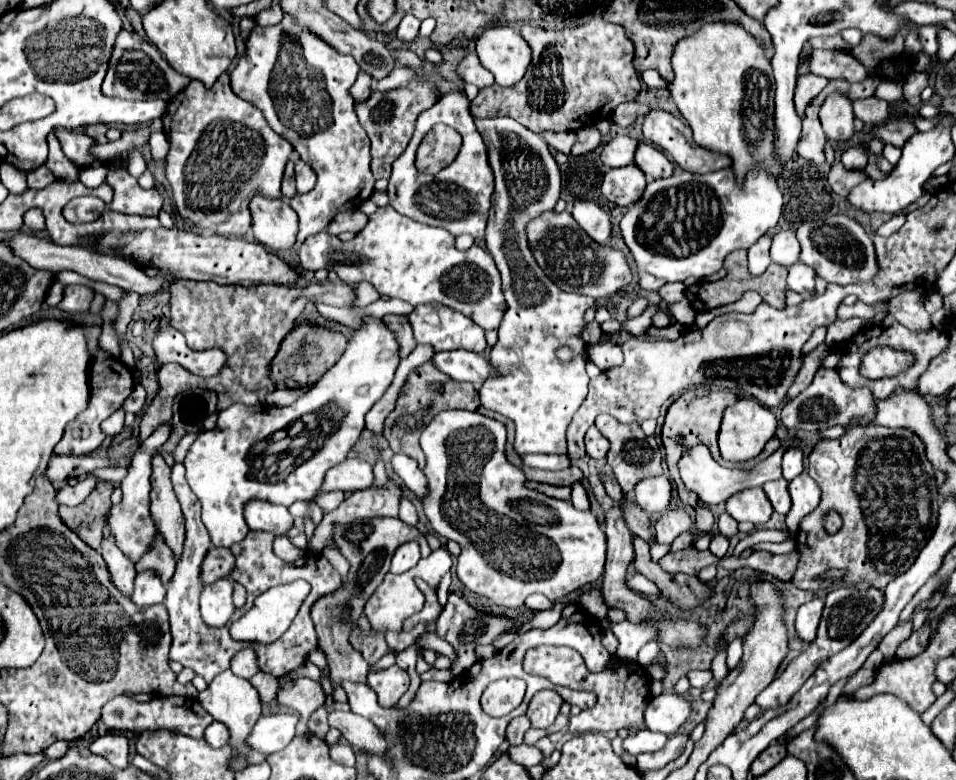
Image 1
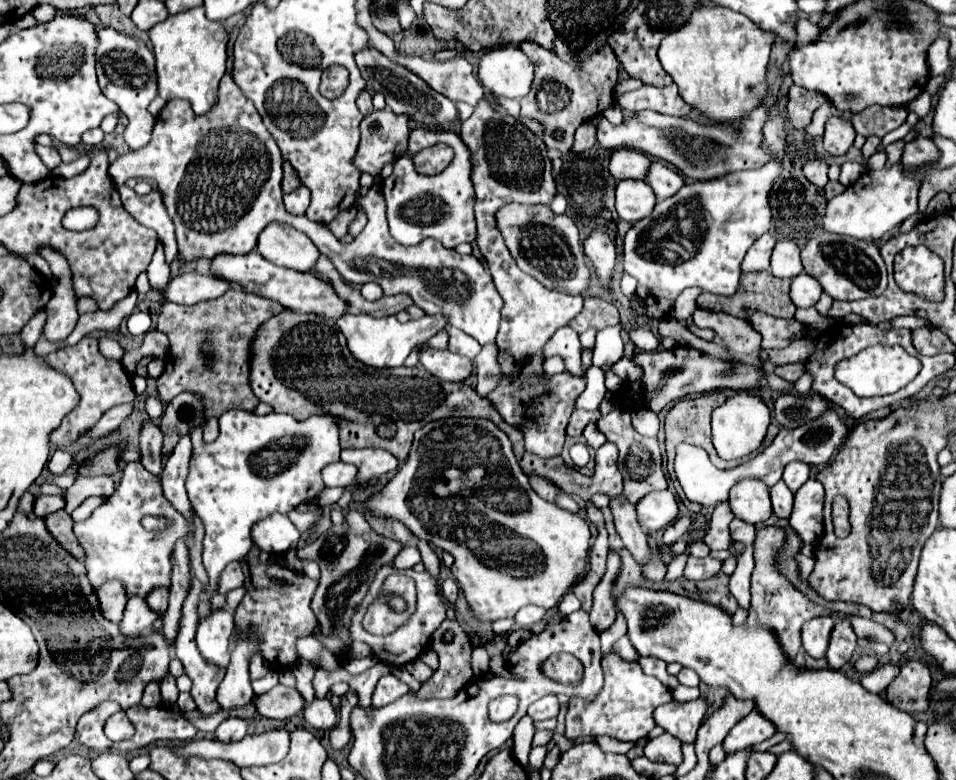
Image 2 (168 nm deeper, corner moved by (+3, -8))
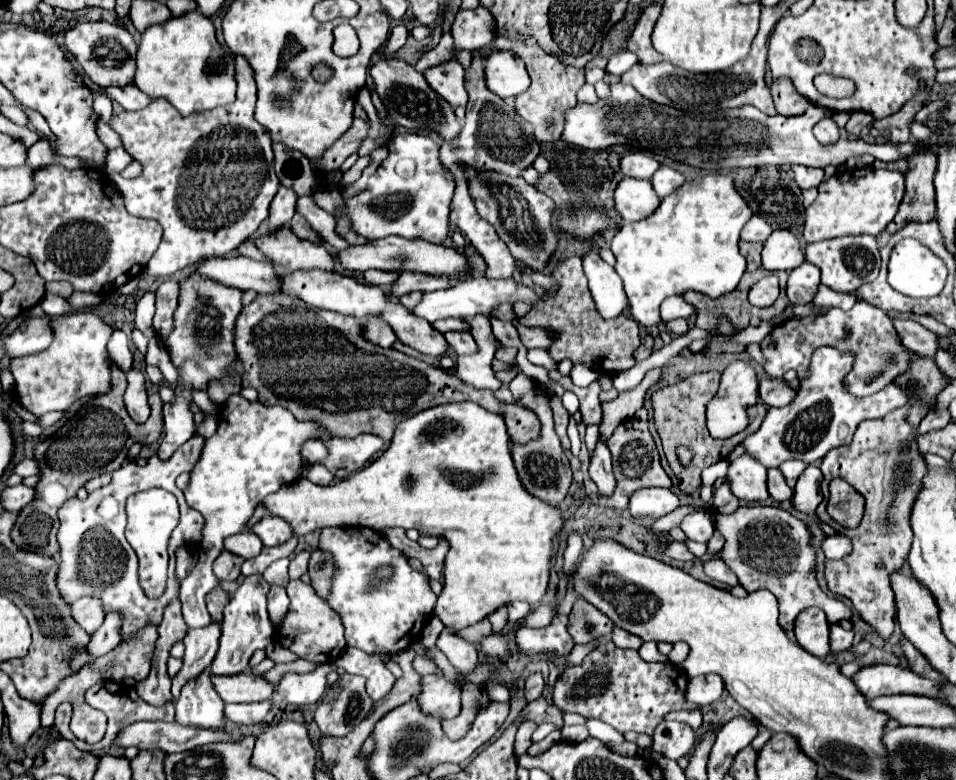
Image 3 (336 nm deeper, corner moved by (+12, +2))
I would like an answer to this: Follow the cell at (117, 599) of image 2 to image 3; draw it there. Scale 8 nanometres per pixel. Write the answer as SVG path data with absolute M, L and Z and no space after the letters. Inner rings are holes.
M80 598L72 604L70 608L72 618L76 620L76 624L80 628L84 628L88 634L92 634L94 630L98 630L104 622L104 612L100 610L100 604L96 602L96 598Z

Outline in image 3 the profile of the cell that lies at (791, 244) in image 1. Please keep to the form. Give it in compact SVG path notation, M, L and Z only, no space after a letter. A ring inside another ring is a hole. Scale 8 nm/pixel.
M774 230L762 250L762 266L770 272L794 270L804 262L800 240L790 230Z

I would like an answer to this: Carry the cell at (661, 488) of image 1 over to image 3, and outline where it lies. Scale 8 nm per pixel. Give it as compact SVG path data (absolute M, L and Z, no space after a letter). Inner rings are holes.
M668 488L638 490L630 498L630 514L636 518L660 518L678 508L678 496Z

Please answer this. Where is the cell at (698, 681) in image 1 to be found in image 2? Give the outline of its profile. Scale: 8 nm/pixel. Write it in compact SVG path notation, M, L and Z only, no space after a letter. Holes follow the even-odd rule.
M683 668L683 670L677 674L677 680L679 680L679 684L683 684L683 686L699 686L699 676L697 676L693 670L689 670L689 668Z

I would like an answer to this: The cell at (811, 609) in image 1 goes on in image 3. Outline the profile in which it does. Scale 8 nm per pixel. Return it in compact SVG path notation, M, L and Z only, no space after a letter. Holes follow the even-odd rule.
M820 608L802 610L794 622L794 632L798 644L810 654L824 658L830 650L830 622Z

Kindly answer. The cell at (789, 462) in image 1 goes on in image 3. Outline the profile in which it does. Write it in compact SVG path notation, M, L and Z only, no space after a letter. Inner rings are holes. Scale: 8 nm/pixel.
M796 460L780 464L780 470L782 470L782 474L784 474L784 478L786 478L786 482L788 482L790 488L796 486L796 480L804 472L804 468L806 468L806 464L804 462L796 462Z

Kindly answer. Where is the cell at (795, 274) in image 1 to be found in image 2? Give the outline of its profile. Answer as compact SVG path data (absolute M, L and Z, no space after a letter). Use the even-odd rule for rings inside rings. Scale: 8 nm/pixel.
M801 272L799 276L795 276L795 278L791 280L789 296L791 296L791 300L793 300L793 304L795 304L797 308L815 306L817 300L819 300L819 296L821 296L821 292L823 292L823 290L821 290L819 282L817 282L813 276L805 274L805 272Z

